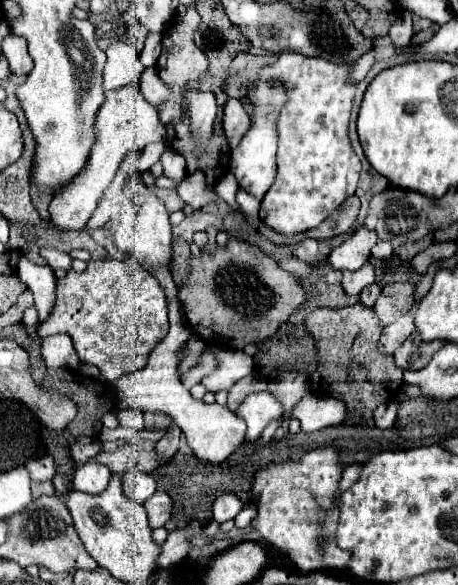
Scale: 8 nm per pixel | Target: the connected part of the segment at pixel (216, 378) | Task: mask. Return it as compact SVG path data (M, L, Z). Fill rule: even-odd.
M220 350L218 352L218 368L202 380L202 384L210 392L230 390L240 378L254 372L254 358L250 358L242 350Z

